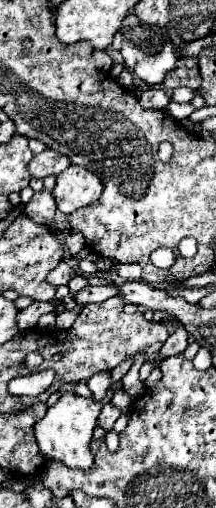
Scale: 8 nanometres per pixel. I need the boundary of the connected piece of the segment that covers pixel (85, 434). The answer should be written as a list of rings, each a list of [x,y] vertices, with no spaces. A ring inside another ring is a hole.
[[[64,393],[52,407],[48,407],[46,415],[34,425],[34,435],[42,455],[50,457],[52,461],[62,461],[66,467],[72,467],[72,469],[90,469],[94,463],[94,455],[88,443],[92,439],[92,429],[96,425],[100,409],[102,409],[102,403],[96,403],[90,397]]]

